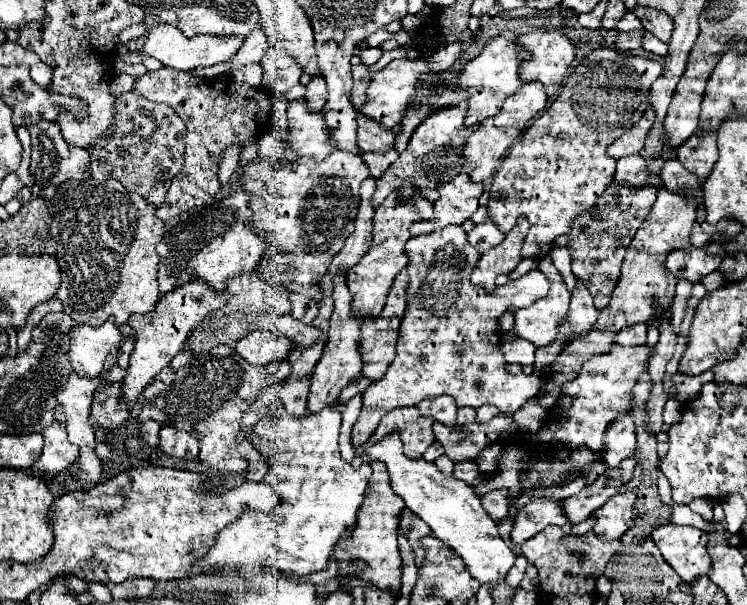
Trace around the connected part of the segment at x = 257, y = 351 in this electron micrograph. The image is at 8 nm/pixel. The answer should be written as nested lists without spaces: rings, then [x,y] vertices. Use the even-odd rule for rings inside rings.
[[[255,330],[255,332],[249,332],[245,338],[241,338],[235,344],[235,350],[249,364],[265,366],[265,364],[273,364],[277,360],[287,360],[287,356],[293,348],[291,348],[291,344],[287,344],[287,338],[281,334],[267,332],[267,330]],[[247,342],[249,342],[249,346],[245,346]]]

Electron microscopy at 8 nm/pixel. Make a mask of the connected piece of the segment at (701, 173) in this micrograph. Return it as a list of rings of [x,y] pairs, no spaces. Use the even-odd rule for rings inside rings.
[[[709,132],[707,136],[693,134],[685,144],[677,150],[679,162],[697,176],[699,186],[703,186],[703,180],[711,174],[711,168],[717,162],[717,144],[715,144],[715,132]]]

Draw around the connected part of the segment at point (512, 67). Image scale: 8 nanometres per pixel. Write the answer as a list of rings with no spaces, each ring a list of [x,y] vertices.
[[[505,32],[501,36],[491,38],[485,48],[481,50],[481,54],[477,58],[473,58],[471,62],[465,64],[465,68],[449,82],[449,88],[457,94],[463,94],[467,100],[467,114],[465,114],[465,126],[473,126],[473,124],[481,124],[483,120],[495,116],[501,106],[503,100],[507,96],[511,96],[519,86],[523,86],[523,82],[519,80],[519,64],[523,58],[529,58],[529,52],[521,46],[515,44],[517,36],[513,36],[511,32]]]

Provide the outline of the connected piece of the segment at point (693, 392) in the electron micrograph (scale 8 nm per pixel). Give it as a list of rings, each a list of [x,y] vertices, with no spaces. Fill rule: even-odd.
[[[703,372],[699,376],[685,376],[685,374],[675,374],[675,388],[677,388],[677,396],[685,402],[693,400],[695,396],[699,396],[703,384],[713,380],[713,372]]]

